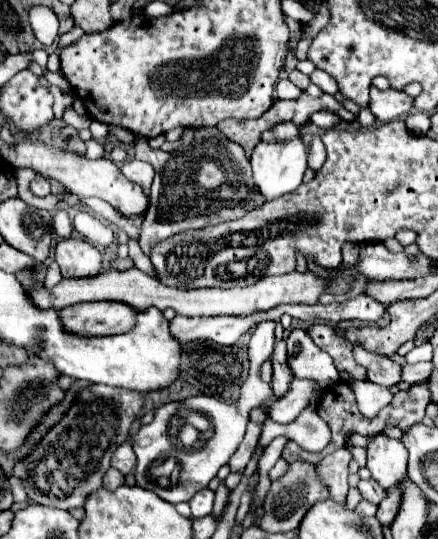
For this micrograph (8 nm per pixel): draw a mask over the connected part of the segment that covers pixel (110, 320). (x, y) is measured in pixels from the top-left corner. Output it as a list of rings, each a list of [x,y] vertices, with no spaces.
[[[111,300],[75,304],[61,310],[61,320],[65,330],[77,332],[81,336],[109,336],[125,334],[137,324],[137,310],[129,304],[117,304]]]

